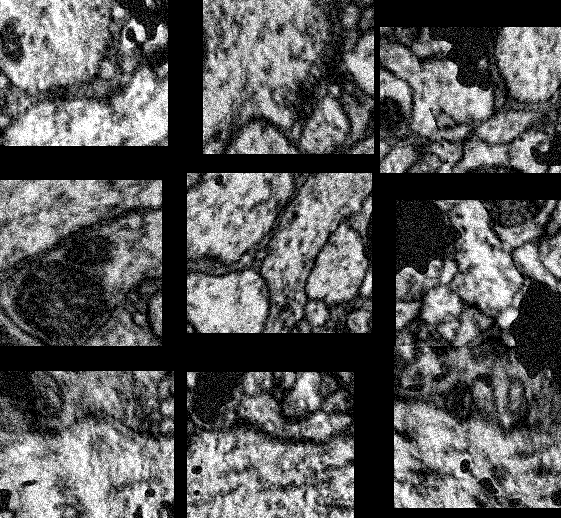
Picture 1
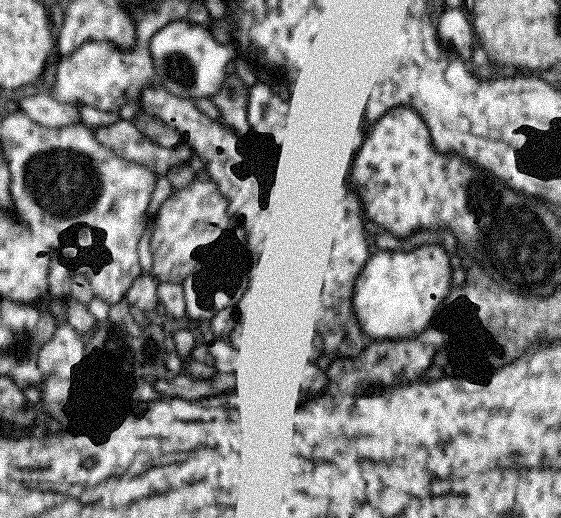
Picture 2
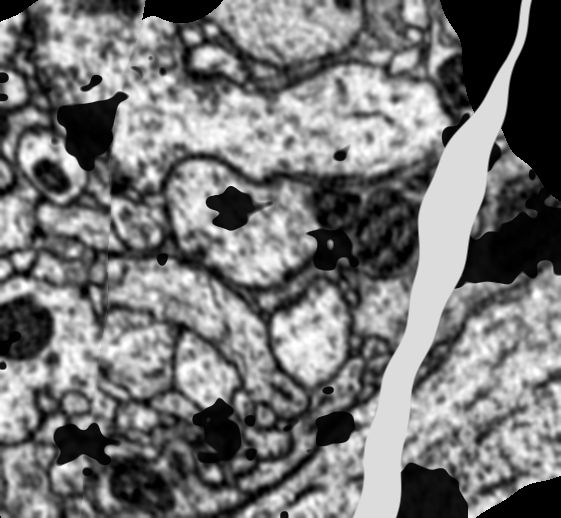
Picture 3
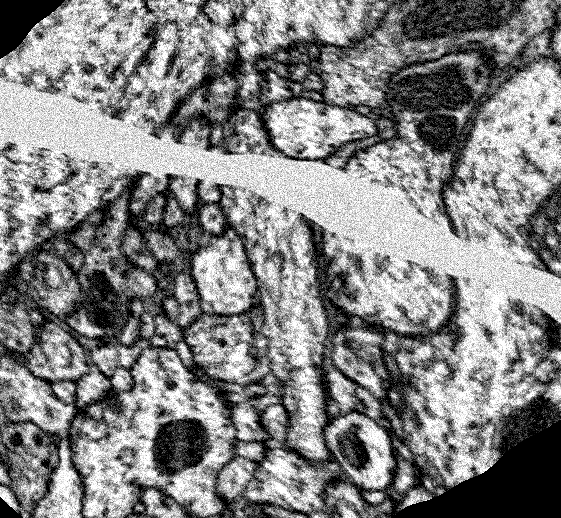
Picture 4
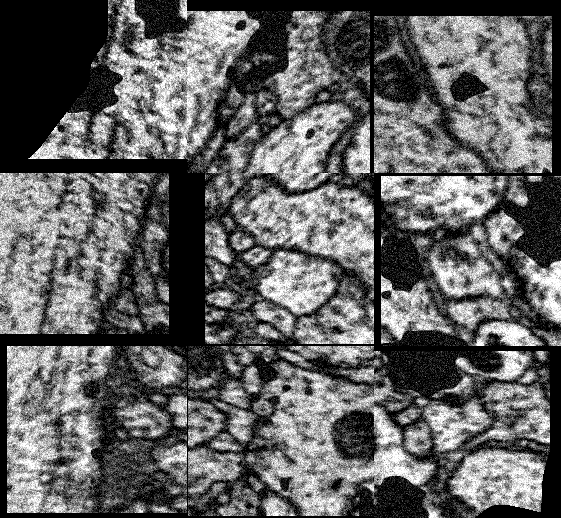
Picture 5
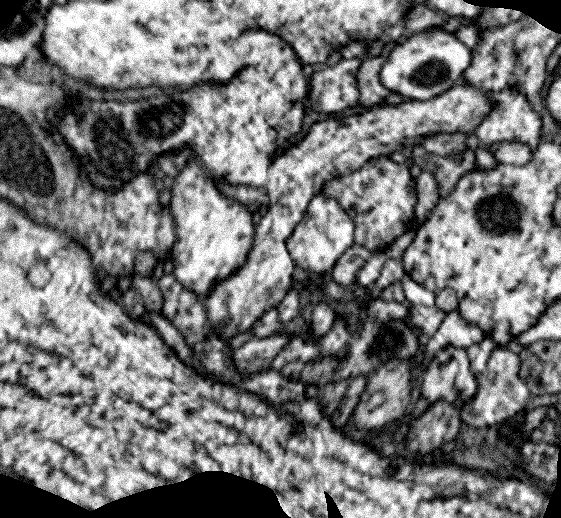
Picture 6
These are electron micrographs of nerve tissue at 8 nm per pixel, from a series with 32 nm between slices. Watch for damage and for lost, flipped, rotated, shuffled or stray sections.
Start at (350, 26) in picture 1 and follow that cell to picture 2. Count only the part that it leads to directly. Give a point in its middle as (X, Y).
(216, 6)

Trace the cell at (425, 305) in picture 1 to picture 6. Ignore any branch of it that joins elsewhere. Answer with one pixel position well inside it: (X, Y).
(386, 277)

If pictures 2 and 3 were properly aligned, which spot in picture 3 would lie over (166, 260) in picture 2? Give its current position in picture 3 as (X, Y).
(138, 378)

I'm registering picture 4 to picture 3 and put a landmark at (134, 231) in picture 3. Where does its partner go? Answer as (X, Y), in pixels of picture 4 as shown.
(352, 358)

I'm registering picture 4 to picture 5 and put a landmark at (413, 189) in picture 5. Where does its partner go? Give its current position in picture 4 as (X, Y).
(355, 268)

